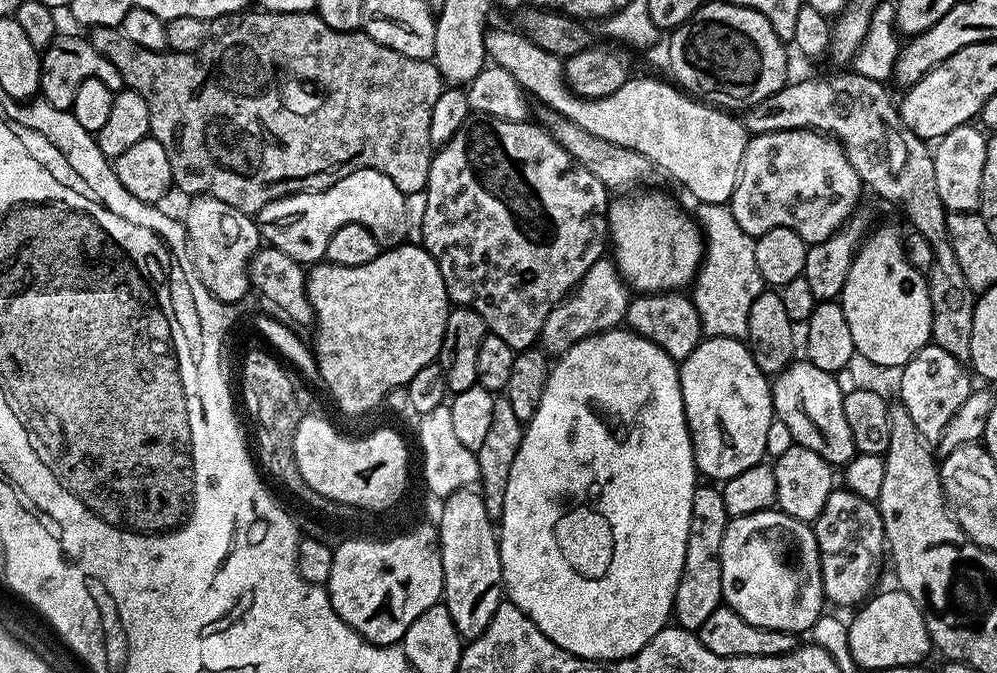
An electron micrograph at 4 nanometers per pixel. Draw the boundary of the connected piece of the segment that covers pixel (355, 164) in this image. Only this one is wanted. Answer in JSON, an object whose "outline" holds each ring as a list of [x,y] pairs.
{"outline":[[[252,11],[235,12],[211,21],[207,42],[193,52],[146,50],[138,46],[138,42],[130,42],[130,38],[126,38],[126,34],[122,34],[119,28],[102,26],[91,29],[90,39],[94,50],[110,58],[118,74],[122,74],[125,85],[142,94],[142,98],[146,98],[150,106],[150,136],[166,149],[166,158],[170,158],[172,167],[173,185],[177,189],[180,187],[185,192],[185,197],[213,196],[245,214],[259,214],[262,206],[295,192],[321,192],[334,186],[334,182],[354,174],[354,170],[363,168],[386,174],[394,182],[394,186],[398,186],[398,190],[405,194],[423,193],[428,187],[428,175],[434,155],[434,146],[430,142],[430,118],[434,114],[434,102],[438,102],[446,87],[445,80],[440,76],[433,61],[406,58],[406,54],[398,54],[398,50],[390,50],[374,42],[374,38],[370,38],[363,30],[334,30],[326,26],[326,22],[322,22],[322,18],[316,15],[315,11]]]}

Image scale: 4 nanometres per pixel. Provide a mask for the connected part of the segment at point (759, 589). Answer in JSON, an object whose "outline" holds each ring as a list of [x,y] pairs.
{"outline":[[[769,510],[731,517],[722,538],[720,561],[723,603],[754,626],[807,633],[825,611],[816,533],[785,512]]]}

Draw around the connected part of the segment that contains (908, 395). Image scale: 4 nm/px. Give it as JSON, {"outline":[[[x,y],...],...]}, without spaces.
{"outline":[[[930,342],[899,369],[898,375],[899,403],[906,406],[906,414],[910,414],[922,438],[930,442],[939,441],[942,430],[946,430],[946,422],[958,414],[958,406],[962,406],[962,402],[966,402],[966,398],[974,391],[969,369],[958,358],[954,358],[954,354],[946,354],[942,346]]]}

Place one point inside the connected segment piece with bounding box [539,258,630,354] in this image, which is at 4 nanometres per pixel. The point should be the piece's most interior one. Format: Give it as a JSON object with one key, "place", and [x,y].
{"place":[599,302]}

